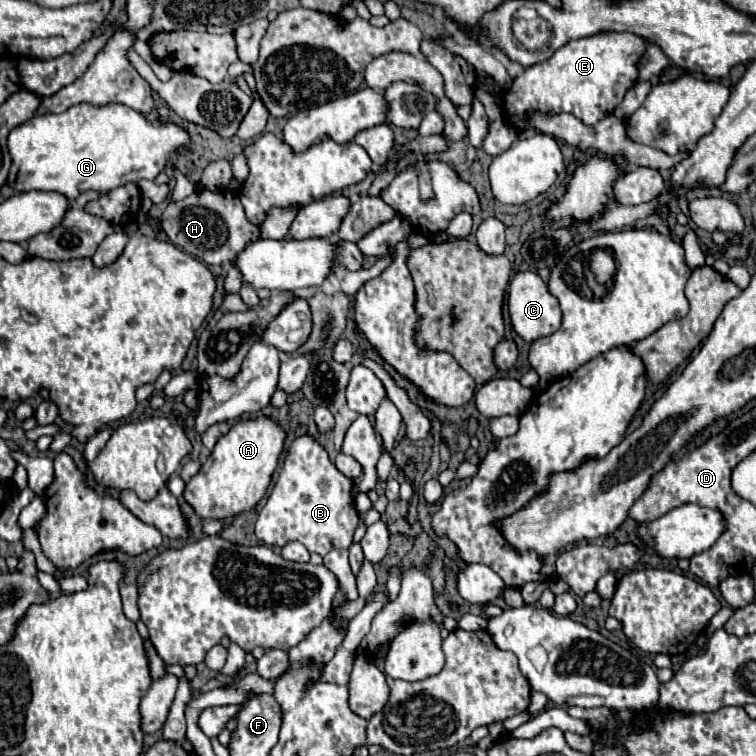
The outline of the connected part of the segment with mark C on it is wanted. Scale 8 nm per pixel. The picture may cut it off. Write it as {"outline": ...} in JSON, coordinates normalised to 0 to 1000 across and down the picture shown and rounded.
{"outline":[[[689,358],[684,361],[673,374],[673,419],[679,427],[679,435],[687,446],[692,446],[697,454],[729,443],[742,433],[742,409],[739,398],[726,388],[721,372],[705,361],[705,358]]]}

